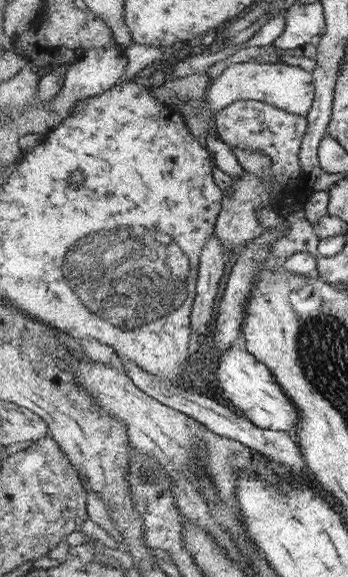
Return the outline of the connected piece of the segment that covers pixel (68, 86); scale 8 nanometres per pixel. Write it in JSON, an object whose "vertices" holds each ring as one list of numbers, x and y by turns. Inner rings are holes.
{"vertices":[[116,43,112,48,92,49,81,61,72,65,70,70,65,73,63,86,55,98,43,106,43,110,48,111,50,107,54,107,56,114,61,116,61,119,67,119,70,108,79,99,82,100,96,96,96,94,102,94,102,92,106,92,106,90,110,90,110,88,114,88,119,84,121,82,120,78,128,70,128,64,130,64,130,60,128,60,124,46,120,43]]}

